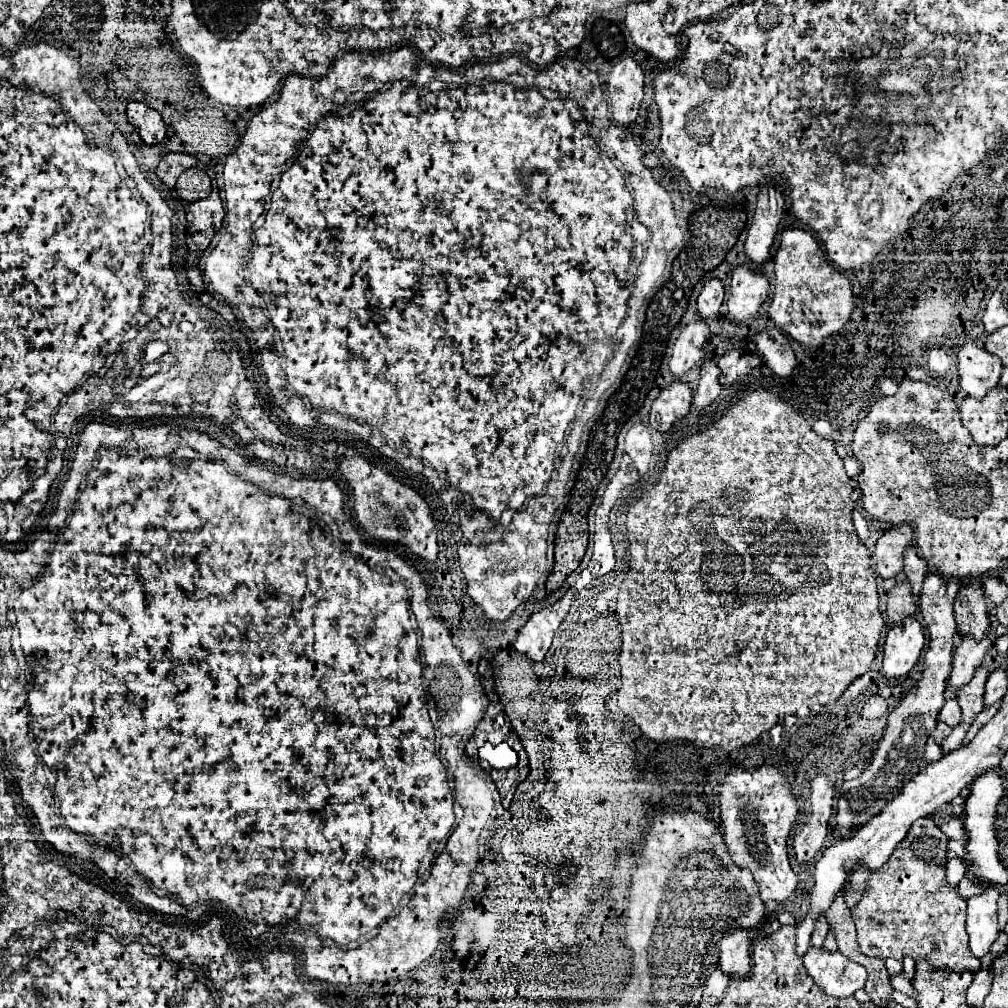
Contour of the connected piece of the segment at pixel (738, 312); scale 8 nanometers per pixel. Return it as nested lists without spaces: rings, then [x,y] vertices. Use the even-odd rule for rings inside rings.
[[[739,266],[733,270],[731,278],[731,294],[727,300],[729,316],[733,318],[735,324],[745,324],[749,322],[759,306],[765,302],[769,292],[769,282],[765,276]]]

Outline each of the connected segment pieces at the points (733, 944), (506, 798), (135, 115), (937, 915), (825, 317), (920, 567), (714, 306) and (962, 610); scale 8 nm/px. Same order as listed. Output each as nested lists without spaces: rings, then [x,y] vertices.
[[[735,930],[727,938],[721,940],[719,946],[719,968],[725,974],[745,976],[751,968],[751,938],[749,930]]]
[[[518,764],[517,768],[511,768],[511,770],[493,770],[493,768],[485,768],[485,770],[493,778],[493,782],[497,784],[497,790],[501,794],[505,808],[509,806],[509,802],[515,794],[515,788],[527,778],[527,772],[529,772],[527,766],[519,766]]]
[[[131,102],[127,106],[127,116],[145,144],[159,144],[165,138],[165,124],[163,124],[159,112],[149,108],[147,104]]]
[[[929,816],[917,820],[909,830],[909,836],[897,844],[883,868],[871,874],[861,900],[851,910],[857,926],[857,942],[865,956],[881,960],[903,960],[909,956],[915,962],[925,960],[933,968],[977,972],[981,962],[969,952],[969,936],[965,932],[967,900],[957,888],[945,882],[949,838],[937,828],[937,824],[927,828],[927,818]]]
[[[799,228],[783,232],[775,254],[775,290],[769,304],[769,318],[793,340],[811,348],[823,344],[833,332],[843,330],[851,320],[851,312],[851,284],[829,264],[817,240]]]
[[[909,546],[905,550],[905,574],[907,574],[907,580],[911,584],[911,592],[915,596],[921,596],[921,590],[923,590],[923,580],[925,576],[929,574],[929,566],[927,562],[917,554],[917,550],[913,546]]]
[[[709,280],[705,282],[699,298],[697,298],[697,312],[703,320],[715,318],[719,314],[721,302],[723,302],[723,282],[721,280]]]
[[[971,580],[967,586],[959,590],[955,602],[955,620],[957,630],[961,634],[971,634],[975,638],[983,636],[985,628],[989,626],[989,612],[981,580]]]

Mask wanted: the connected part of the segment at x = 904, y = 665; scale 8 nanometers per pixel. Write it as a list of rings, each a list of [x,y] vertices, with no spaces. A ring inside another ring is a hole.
[[[909,618],[887,632],[885,656],[883,656],[883,674],[887,678],[901,678],[913,670],[917,664],[925,636],[921,624],[915,618]]]

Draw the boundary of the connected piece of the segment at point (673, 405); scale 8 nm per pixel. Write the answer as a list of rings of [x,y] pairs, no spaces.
[[[679,380],[673,382],[653,402],[653,408],[649,414],[651,428],[659,432],[667,432],[677,420],[687,418],[691,408],[691,398],[693,398],[693,392],[685,382],[679,382]]]

